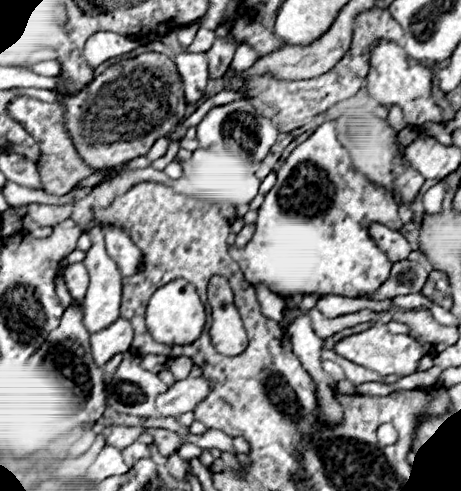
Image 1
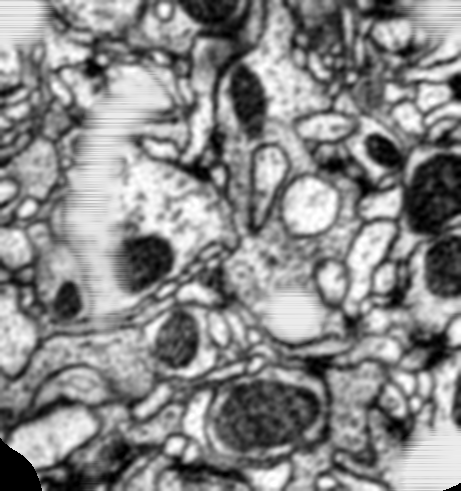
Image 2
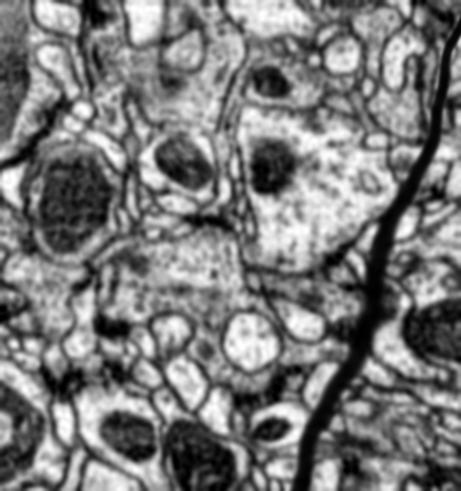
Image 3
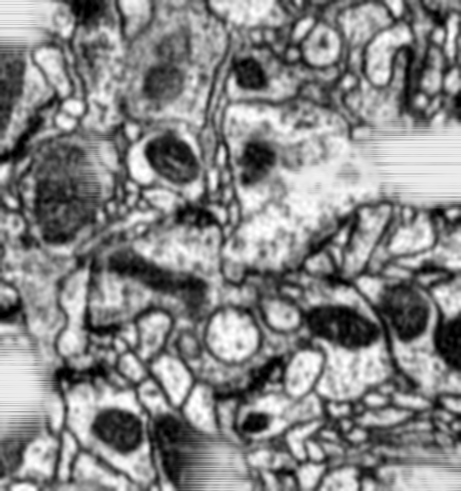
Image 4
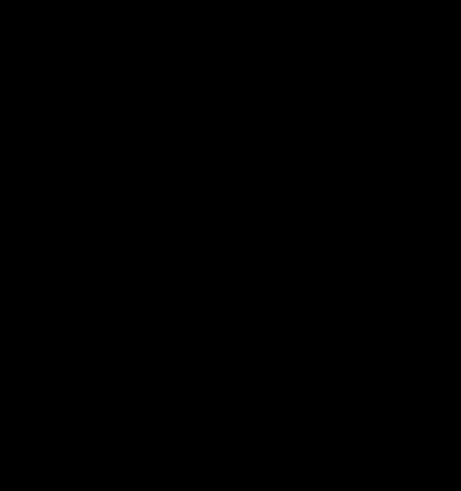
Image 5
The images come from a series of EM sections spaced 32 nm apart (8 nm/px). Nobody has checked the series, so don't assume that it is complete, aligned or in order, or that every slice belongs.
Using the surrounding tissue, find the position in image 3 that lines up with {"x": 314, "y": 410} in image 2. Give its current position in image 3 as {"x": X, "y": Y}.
{"x": 53, "y": 250}

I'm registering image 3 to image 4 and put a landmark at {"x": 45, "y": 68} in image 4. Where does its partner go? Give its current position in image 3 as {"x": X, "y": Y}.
{"x": 51, "y": 70}

